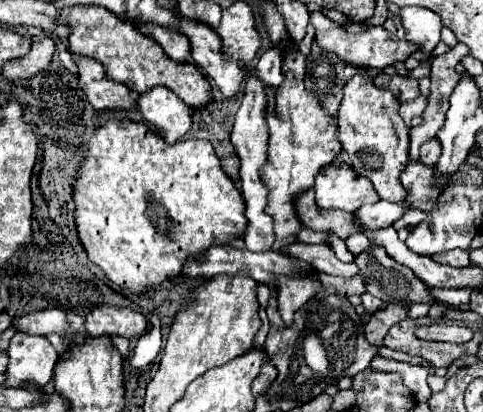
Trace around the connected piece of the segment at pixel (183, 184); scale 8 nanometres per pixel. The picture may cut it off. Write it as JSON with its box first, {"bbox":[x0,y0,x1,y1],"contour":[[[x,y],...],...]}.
{"bbox":[75,119,247,295],"contour":[[[111,119],[95,131],[77,177],[75,207],[79,239],[89,259],[99,265],[113,283],[137,295],[177,281],[189,259],[201,259],[211,245],[231,245],[235,239],[241,239],[247,229],[245,199],[223,173],[209,141],[185,139],[167,145],[159,133],[133,121],[117,123],[117,119]]]}

